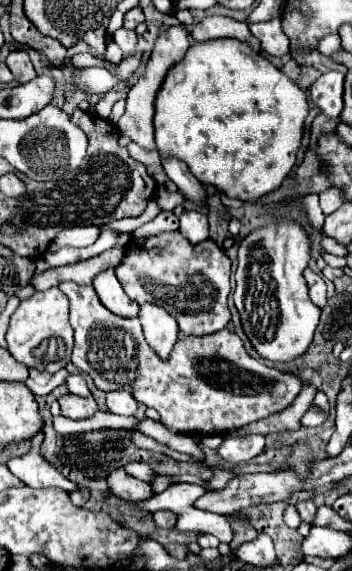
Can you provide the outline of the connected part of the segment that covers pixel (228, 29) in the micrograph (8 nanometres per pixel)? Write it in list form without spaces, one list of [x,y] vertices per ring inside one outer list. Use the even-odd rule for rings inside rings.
[[[206,16],[198,24],[192,26],[190,34],[196,42],[214,40],[214,38],[236,38],[236,40],[246,42],[254,52],[260,52],[258,38],[252,36],[248,24],[226,18],[226,16]]]

